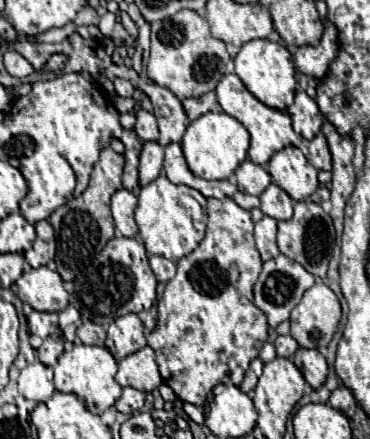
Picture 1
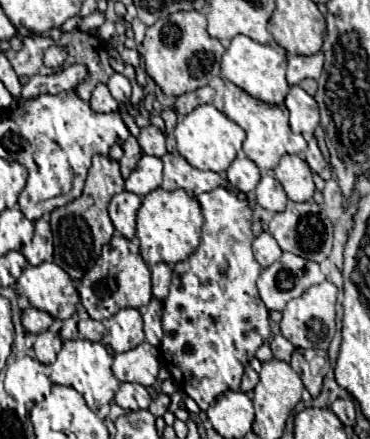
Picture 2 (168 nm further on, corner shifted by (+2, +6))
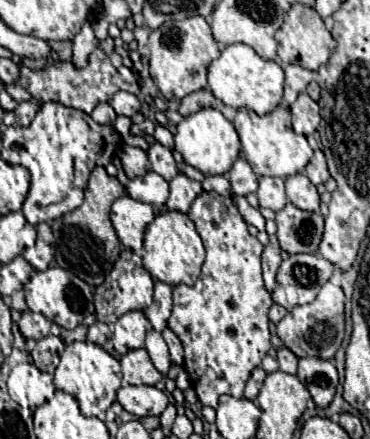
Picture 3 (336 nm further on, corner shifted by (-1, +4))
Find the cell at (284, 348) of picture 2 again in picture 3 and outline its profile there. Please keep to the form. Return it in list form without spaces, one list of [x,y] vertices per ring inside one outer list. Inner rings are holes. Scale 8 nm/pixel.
[[[282,345],[280,349],[278,349],[278,355],[276,355],[276,359],[278,359],[278,363],[280,363],[280,371],[286,371],[286,373],[296,373],[296,369],[298,369],[298,357],[286,347],[286,345]]]

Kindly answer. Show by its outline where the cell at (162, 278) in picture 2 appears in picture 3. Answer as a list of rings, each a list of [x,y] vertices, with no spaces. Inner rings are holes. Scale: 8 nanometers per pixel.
[[[156,281],[154,285],[154,301],[146,309],[146,317],[152,323],[156,331],[162,331],[166,327],[166,321],[172,311],[172,287],[164,281]]]

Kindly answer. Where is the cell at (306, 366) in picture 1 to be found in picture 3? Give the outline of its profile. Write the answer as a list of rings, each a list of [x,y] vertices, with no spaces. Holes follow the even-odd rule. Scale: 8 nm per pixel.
[[[302,357],[298,363],[298,377],[310,391],[316,407],[328,407],[338,385],[336,367],[320,357]]]

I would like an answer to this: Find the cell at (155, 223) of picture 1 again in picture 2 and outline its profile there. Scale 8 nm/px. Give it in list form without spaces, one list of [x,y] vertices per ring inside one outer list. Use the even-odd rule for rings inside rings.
[[[155,189],[149,195],[143,197],[141,209],[137,213],[137,237],[141,241],[141,257],[147,265],[155,263],[167,263],[175,265],[177,261],[187,261],[201,239],[201,225],[203,215],[199,209],[199,203],[189,197],[185,191],[165,191]]]

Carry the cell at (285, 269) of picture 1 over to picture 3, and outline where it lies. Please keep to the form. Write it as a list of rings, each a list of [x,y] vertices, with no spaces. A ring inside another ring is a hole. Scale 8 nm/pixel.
[[[290,255],[276,273],[272,301],[284,309],[310,303],[320,287],[332,277],[334,265],[320,255]]]

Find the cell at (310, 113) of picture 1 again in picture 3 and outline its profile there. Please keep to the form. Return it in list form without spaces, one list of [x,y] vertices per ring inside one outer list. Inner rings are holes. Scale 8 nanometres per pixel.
[[[300,93],[298,99],[290,105],[292,127],[298,135],[312,135],[320,125],[320,107],[310,99],[308,93]]]

